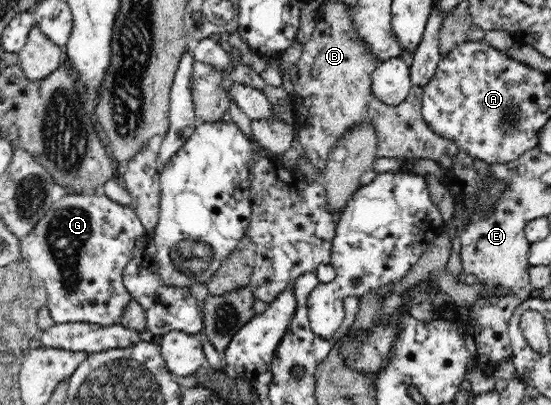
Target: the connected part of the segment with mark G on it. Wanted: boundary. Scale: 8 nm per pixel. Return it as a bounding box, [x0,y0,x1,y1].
[20,194,149,326]

